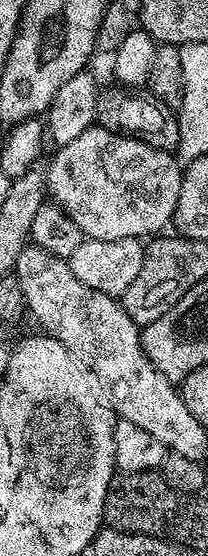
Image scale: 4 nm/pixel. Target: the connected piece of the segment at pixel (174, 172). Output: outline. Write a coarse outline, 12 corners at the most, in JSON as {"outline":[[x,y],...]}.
{"outline":[[96,123],[54,151],[50,200],[84,238],[172,224],[183,169]]}

